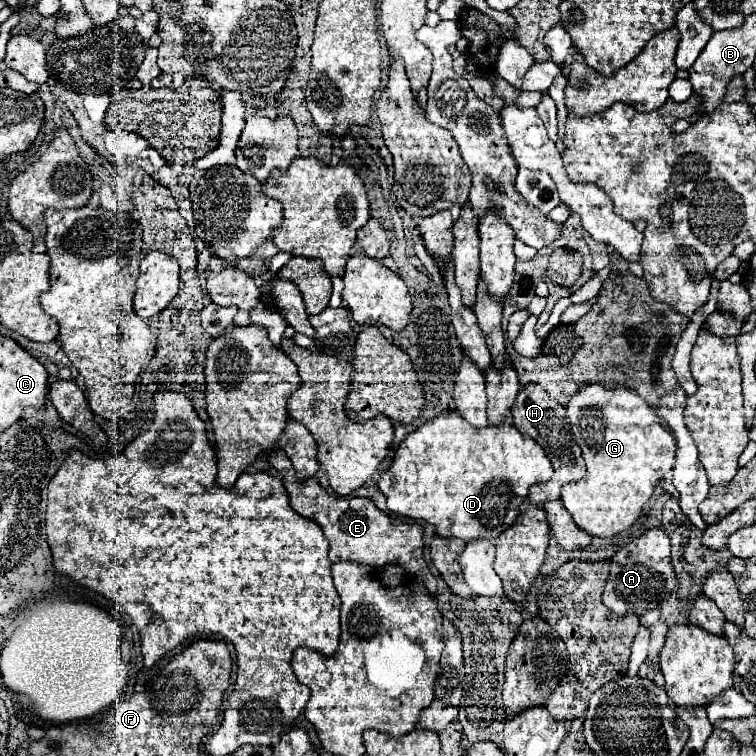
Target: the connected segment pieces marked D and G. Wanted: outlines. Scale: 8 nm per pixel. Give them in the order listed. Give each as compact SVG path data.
M448 410L418 426L398 444L390 468L378 478L378 488L386 496L386 504L394 514L426 520L442 538L454 536L470 542L472 538L494 540L508 526L512 526L520 502L528 496L528 488L532 484L546 482L548 478L552 478L550 458L534 438L520 434L514 424L488 424L478 430L460 418L458 412Z
M600 382L588 384L570 398L566 410L568 410L574 438L576 438L578 446L582 448L582 458L586 462L586 476L582 480L578 480L574 486L564 486L560 500L562 500L564 508L572 514L574 522L588 534L600 536L600 538L616 536L616 534L628 530L638 520L644 504L648 502L648 498L654 492L656 482L662 478L664 472L668 472L672 468L676 440L660 424L660 418L646 404L646 400L638 392L634 392L626 386L606 388Z

